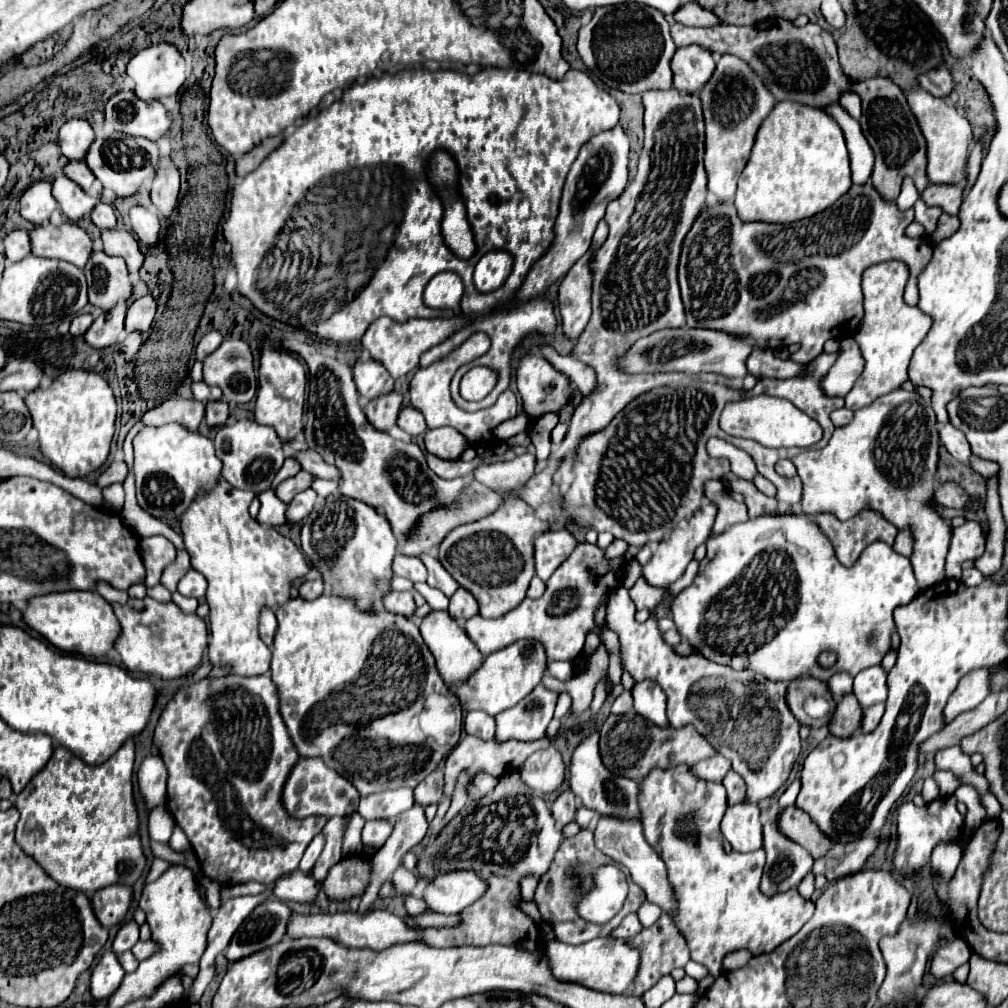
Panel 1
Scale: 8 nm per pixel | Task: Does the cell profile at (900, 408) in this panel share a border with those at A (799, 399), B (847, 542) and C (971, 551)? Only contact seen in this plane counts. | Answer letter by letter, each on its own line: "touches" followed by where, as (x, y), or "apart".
A: touches (827, 443)
B: touches (857, 513)
C: touches (947, 553)

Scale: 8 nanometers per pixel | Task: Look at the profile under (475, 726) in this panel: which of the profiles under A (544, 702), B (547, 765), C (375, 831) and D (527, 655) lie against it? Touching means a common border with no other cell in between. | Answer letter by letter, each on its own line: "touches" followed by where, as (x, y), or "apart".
A: touches (495, 727)
B: apart
C: apart
D: touches (481, 711)

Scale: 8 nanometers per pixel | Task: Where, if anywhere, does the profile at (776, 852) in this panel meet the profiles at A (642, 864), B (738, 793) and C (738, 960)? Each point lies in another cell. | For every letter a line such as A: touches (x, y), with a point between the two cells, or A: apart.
A: apart
B: apart
C: apart

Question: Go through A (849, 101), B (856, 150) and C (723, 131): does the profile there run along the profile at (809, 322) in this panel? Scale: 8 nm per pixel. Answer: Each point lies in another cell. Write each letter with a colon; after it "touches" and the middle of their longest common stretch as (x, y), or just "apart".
A: apart
B: touches (861, 184)
C: touches (723, 202)

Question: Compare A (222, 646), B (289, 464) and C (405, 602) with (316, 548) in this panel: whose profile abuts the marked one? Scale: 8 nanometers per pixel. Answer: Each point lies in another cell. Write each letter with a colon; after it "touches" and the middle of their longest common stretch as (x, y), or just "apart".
A: touches (304, 554)
B: apart
C: touches (384, 598)

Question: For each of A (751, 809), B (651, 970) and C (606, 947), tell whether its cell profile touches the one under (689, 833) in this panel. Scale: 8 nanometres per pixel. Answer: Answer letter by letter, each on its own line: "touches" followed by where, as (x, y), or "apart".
A: touches (721, 821)
B: touches (681, 934)
C: apart

